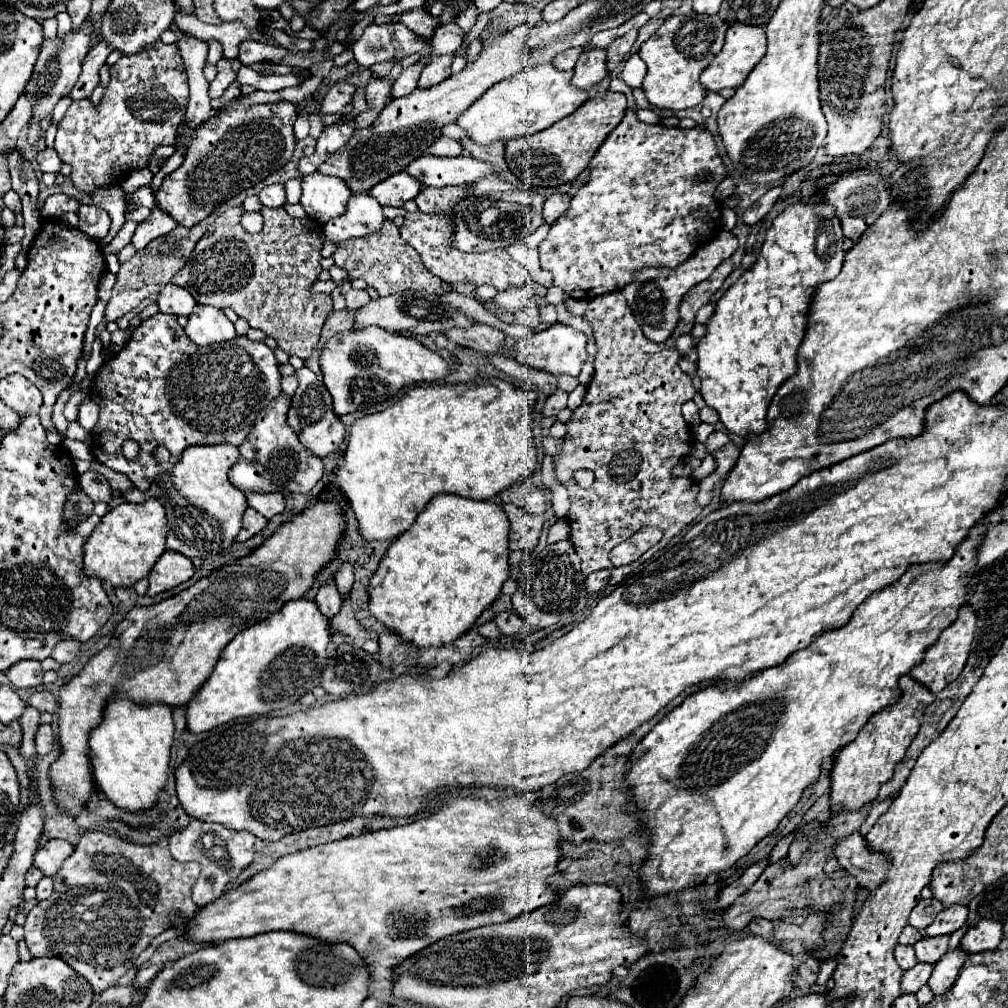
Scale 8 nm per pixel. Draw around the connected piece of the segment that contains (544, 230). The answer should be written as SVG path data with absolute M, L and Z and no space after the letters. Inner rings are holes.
M546 223L542 224L540 228L535 230L532 234L530 234L530 236L527 236L526 245L530 246L530 248L538 248L546 238L549 228L550 226L548 226Z

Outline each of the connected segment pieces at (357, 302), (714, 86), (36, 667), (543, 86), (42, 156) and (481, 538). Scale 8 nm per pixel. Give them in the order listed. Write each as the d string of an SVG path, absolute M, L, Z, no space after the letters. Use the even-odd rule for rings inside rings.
M350 288L348 294L346 294L346 308L350 308L350 310L358 310L358 308L366 306L368 302L370 302L370 296L368 296L366 290Z
M736 22L728 28L724 48L714 56L714 62L702 72L700 82L706 86L706 90L712 90L712 92L720 92L722 88L740 88L744 84L746 76L764 58L764 54L766 54L766 34L764 34L764 30Z
M22 660L10 666L10 670L6 670L6 676L14 688L42 686L42 674L44 670L38 660Z
M552 62L526 68L508 80L494 84L490 90L482 94L460 118L458 126L468 132L468 136L478 144L490 144L494 140L510 140L518 136L532 136L540 130L550 128L554 122L572 114L578 106L582 106L590 94L582 88L570 84L574 72L558 70Z
M54 148L40 150L36 160L38 160L38 166L40 166L42 172L60 172L60 168L62 168L62 162L60 162L60 158L58 158Z
M438 494L434 496L426 508L420 512L420 516L416 518L416 522L402 534L398 536L392 546L386 552L386 558L382 558L374 578L370 580L370 612L374 614L376 620L380 620L384 626L388 626L392 632L396 632L402 640L406 642L414 642L420 648L438 648L444 644L454 642L456 638L460 638L468 628L472 628L472 624L480 618L480 614L492 606L492 602L498 598L502 584L508 580L510 576L510 564L508 564L508 532L510 532L510 520L506 518L504 510L500 504L488 502L488 500L470 500L464 496L456 496L456 494Z

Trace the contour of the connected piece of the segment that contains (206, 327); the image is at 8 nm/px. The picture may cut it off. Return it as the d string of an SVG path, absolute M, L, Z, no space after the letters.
M202 304L194 306L192 314L188 316L188 324L184 326L184 332L198 346L226 342L236 336L234 324L224 316L222 310Z

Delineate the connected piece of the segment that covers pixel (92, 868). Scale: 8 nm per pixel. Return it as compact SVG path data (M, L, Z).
M174 826L168 836L162 836L156 844L150 846L134 844L104 832L84 834L74 854L62 864L60 872L56 874L54 894L48 900L38 902L26 916L24 940L32 956L62 958L90 982L96 994L114 986L126 974L126 970L134 966L138 954L146 950L158 934L172 926L172 914L178 914L182 920L190 920L196 912L190 894L200 874L200 866L198 862L176 862L168 850L168 840L178 830L180 828Z

